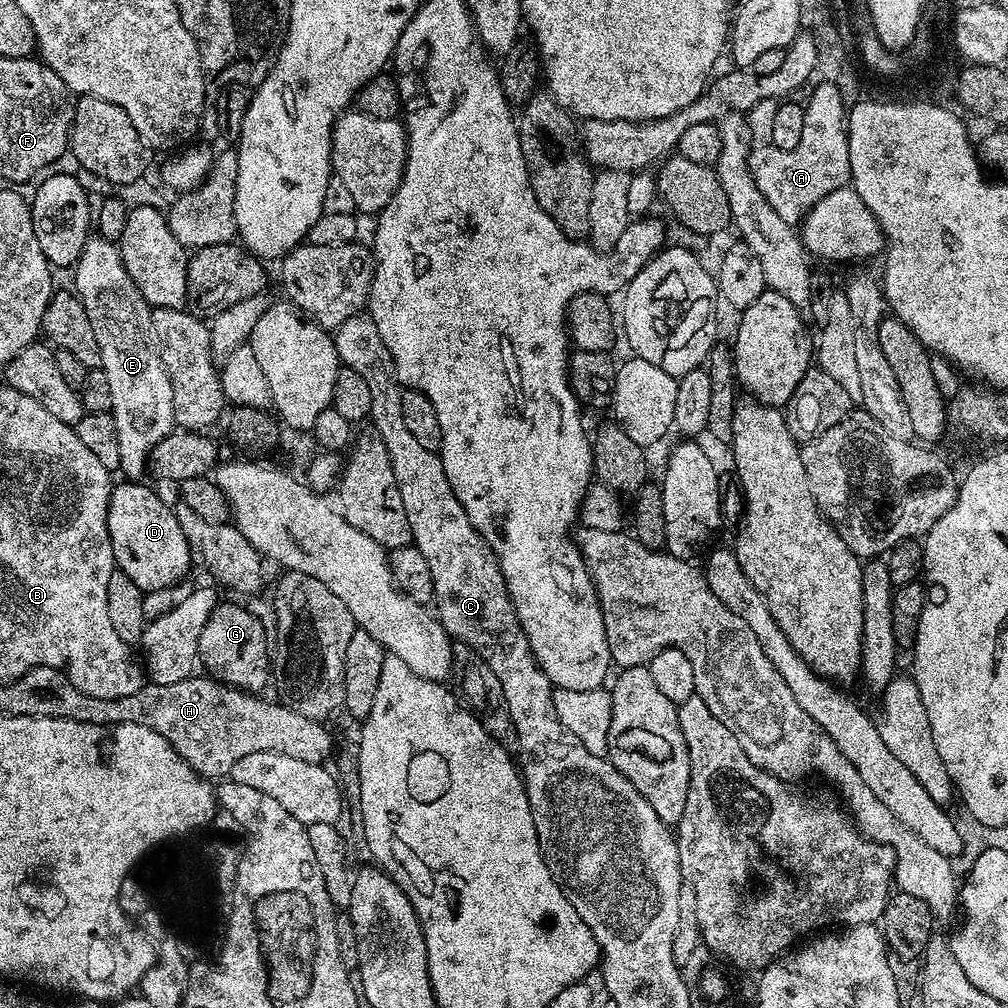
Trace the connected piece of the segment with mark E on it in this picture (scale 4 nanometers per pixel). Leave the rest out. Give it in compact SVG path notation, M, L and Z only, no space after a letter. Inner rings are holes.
M101 238L89 239L74 265L75 272L74 292L85 306L101 350L100 368L108 383L110 411L118 430L119 471L125 472L129 481L136 482L143 477L140 476L143 472L149 471L154 446L177 427L170 374L154 338L153 307L142 298L138 286L134 286L134 278L126 274L115 243Z

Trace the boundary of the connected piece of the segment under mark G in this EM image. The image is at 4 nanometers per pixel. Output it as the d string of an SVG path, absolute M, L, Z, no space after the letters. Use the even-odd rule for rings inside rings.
M217 603L202 629L198 660L215 679L242 692L263 693L270 684L270 632L248 608L240 604Z

